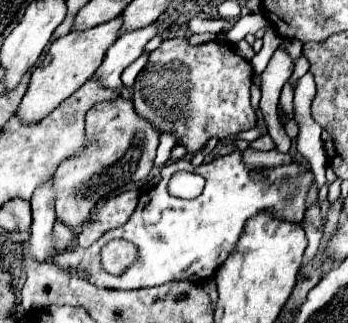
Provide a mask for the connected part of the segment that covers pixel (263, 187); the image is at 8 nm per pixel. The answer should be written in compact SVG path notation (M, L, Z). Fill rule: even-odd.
M240 150L220 156L210 164L202 164L200 168L194 168L184 158L170 162L162 168L160 184L140 196L132 218L124 226L108 230L86 250L76 246L74 250L60 252L54 258L54 264L58 264L60 268L68 270L74 276L92 282L98 288L134 290L134 288L152 288L164 282L172 282L174 278L196 280L196 282L208 280L212 278L216 268L228 258L228 254L234 250L238 238L244 232L246 222L252 216L260 212L272 212L276 220L288 220L296 224L302 222L302 206L306 210L306 196L310 186L314 184L314 172L308 164L292 162L292 164L262 168L260 170L262 180L254 180L250 174L252 170L244 164ZM180 170L186 172L192 170L206 178L204 192L198 198L182 200L168 194L168 182ZM114 238L124 238L136 244L140 250L138 264L130 266L120 276L120 280L108 274L100 262L100 248Z

